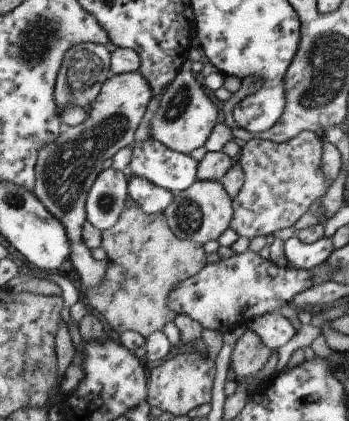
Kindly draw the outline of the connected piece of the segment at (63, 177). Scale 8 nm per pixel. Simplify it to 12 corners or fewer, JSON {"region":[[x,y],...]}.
{"region":[[139,72],[101,84],[85,120],[37,152],[33,191],[61,222],[87,290],[105,264],[81,241],[101,164],[151,100]]}

